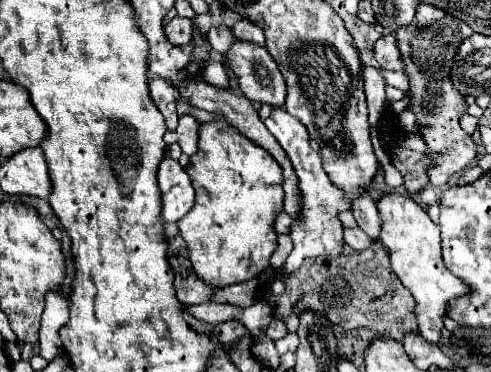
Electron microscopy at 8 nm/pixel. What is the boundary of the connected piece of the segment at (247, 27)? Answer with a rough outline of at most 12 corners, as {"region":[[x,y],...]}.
{"region":[[247,19],[233,27],[239,41],[265,47],[265,35]]}

